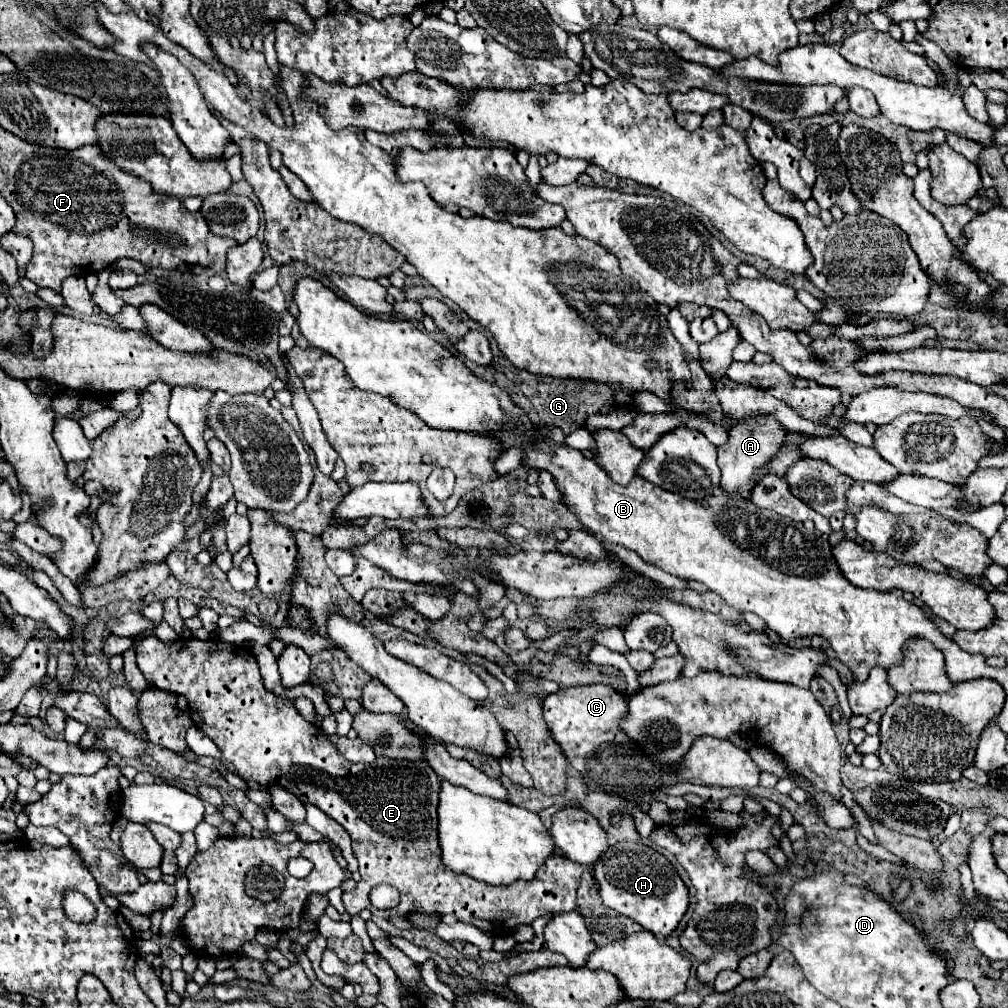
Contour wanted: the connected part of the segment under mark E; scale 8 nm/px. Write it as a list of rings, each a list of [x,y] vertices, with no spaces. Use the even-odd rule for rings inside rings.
[[[145,636],[137,644],[135,654],[137,666],[151,686],[187,698],[193,724],[217,744],[225,760],[237,768],[243,780],[257,782],[261,786],[277,782],[289,792],[293,792],[303,804],[309,802],[317,806],[349,832],[353,840],[353,854],[359,860],[361,874],[357,886],[349,894],[343,894],[343,904],[351,916],[359,914],[361,910],[371,910],[379,918],[407,914],[453,914],[459,922],[473,924],[475,928],[489,932],[491,936],[507,936],[517,926],[533,924],[537,916],[545,916],[547,912],[559,914],[575,910],[575,898],[583,866],[571,862],[569,858],[553,854],[537,870],[535,880],[519,880],[511,886],[499,888],[473,880],[471,876],[457,874],[449,870],[445,864],[441,864],[441,848],[437,844],[439,776],[433,772],[427,760],[377,758],[373,764],[351,764],[349,760],[339,756],[329,736],[315,724],[307,722],[287,698],[279,698],[273,692],[265,690],[259,674],[259,664],[247,648],[197,638],[179,638],[175,642],[165,644],[157,636]],[[377,884],[395,886],[401,894],[399,906],[391,910],[375,908],[369,902],[369,890]]]

